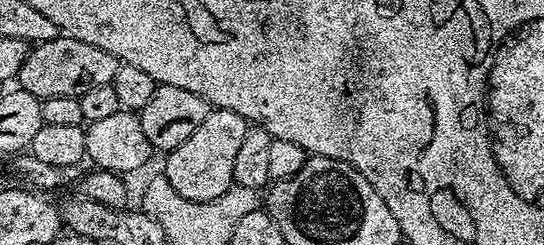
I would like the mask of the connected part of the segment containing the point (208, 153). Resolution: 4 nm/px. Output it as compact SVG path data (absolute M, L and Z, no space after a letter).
M209 108L206 119L192 134L186 143L178 143L167 154L162 175L182 195L191 201L213 201L232 188L234 182L234 158L242 148L242 138L246 135L250 122L242 115L225 109Z

